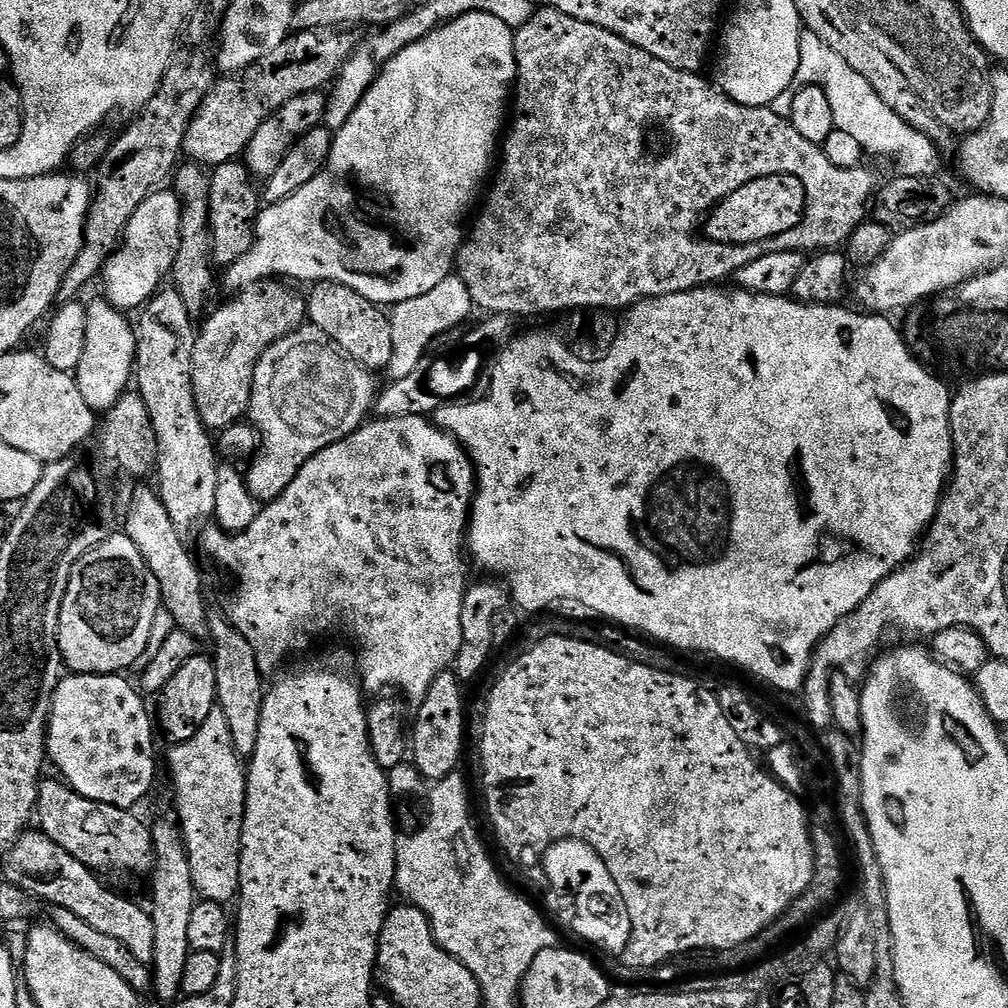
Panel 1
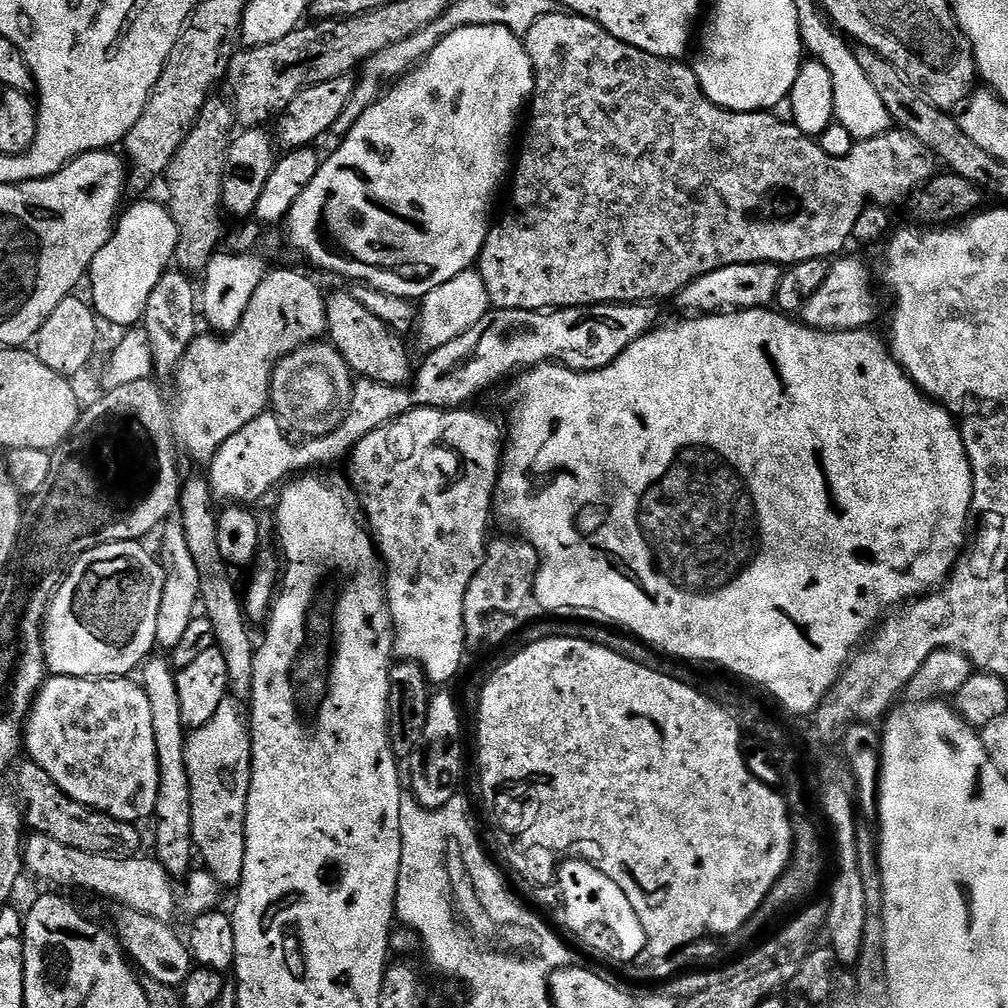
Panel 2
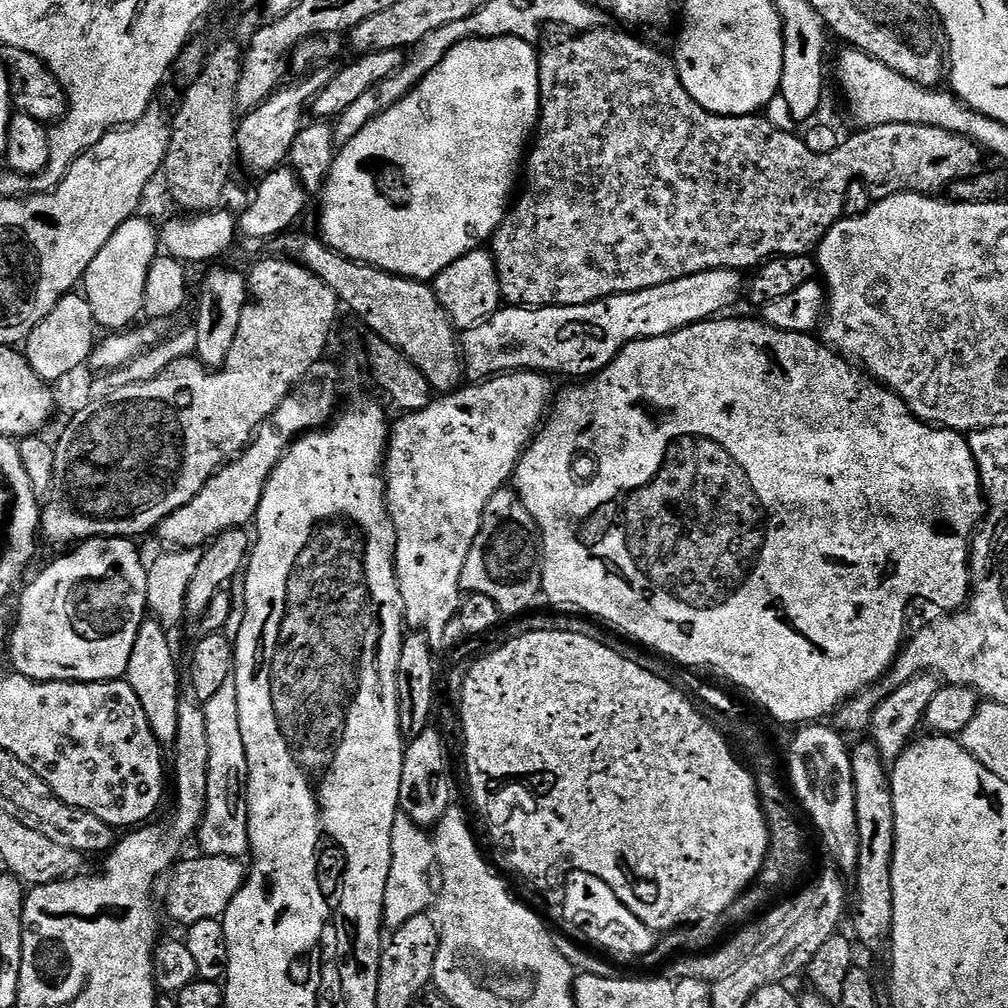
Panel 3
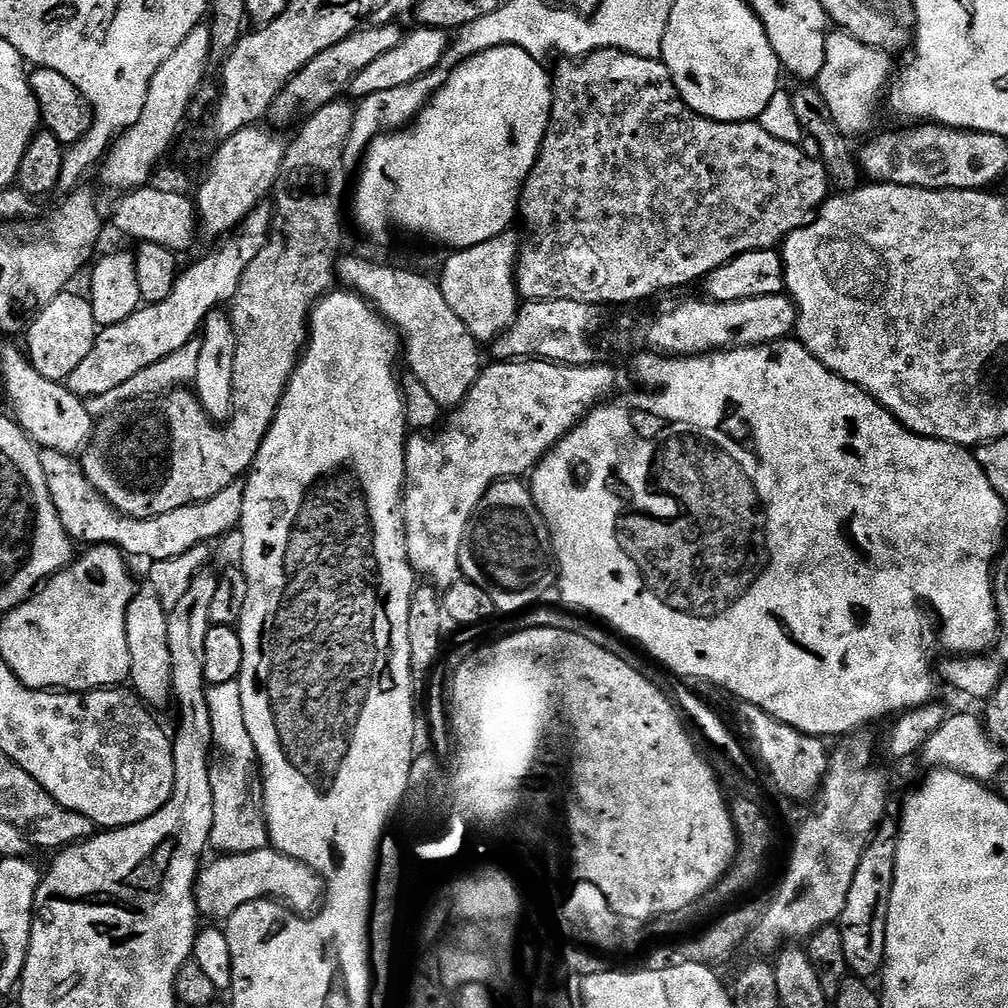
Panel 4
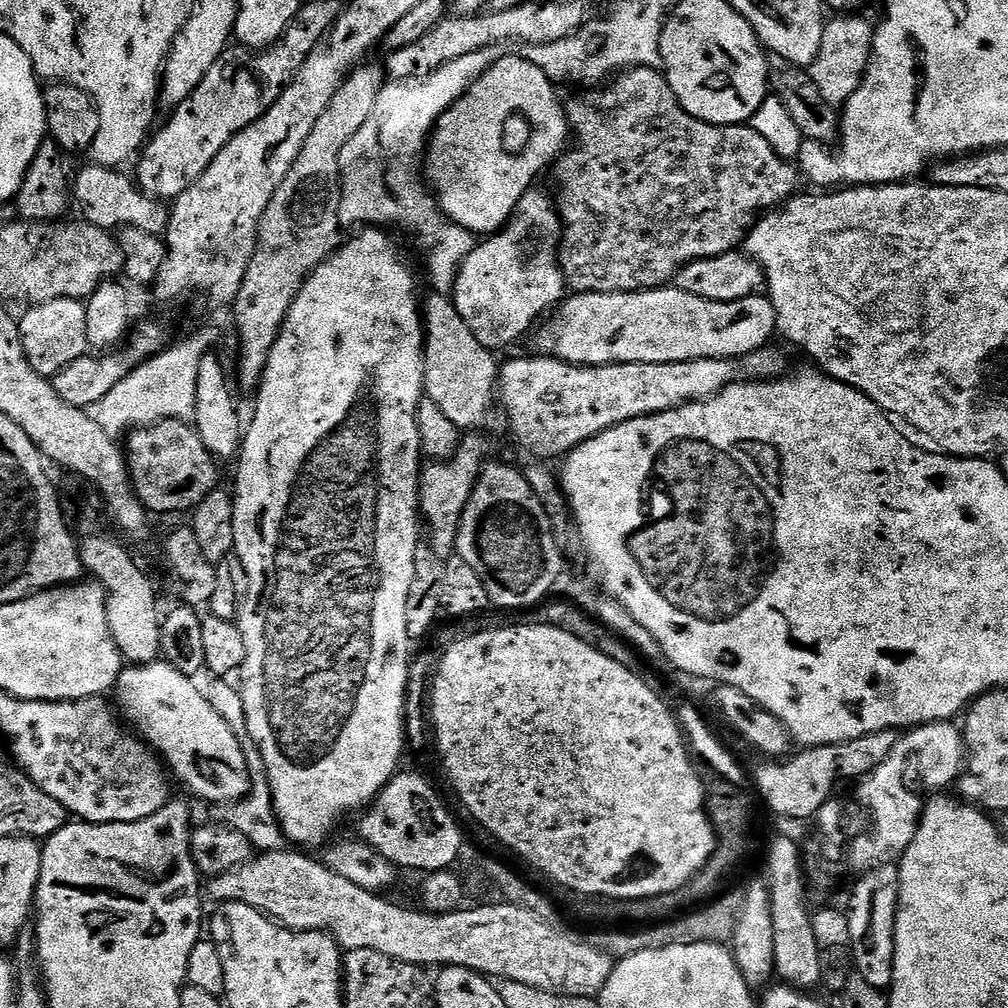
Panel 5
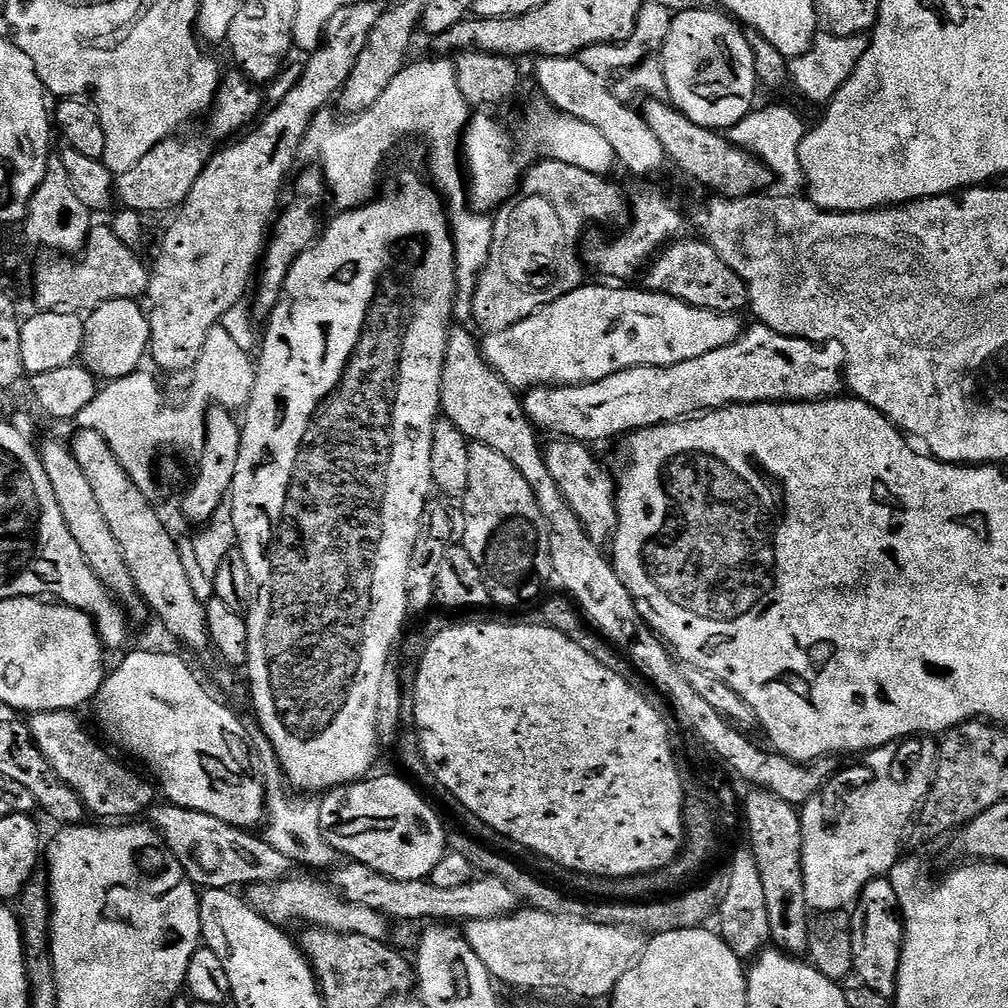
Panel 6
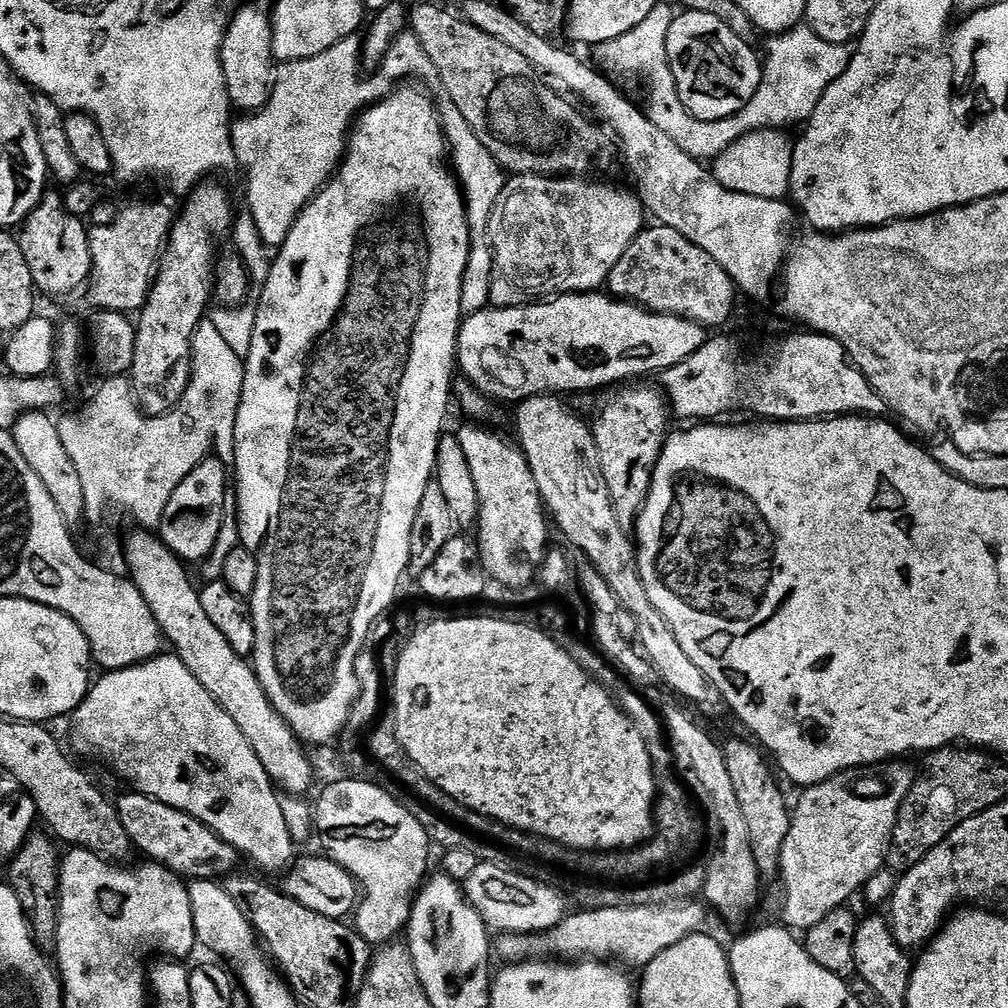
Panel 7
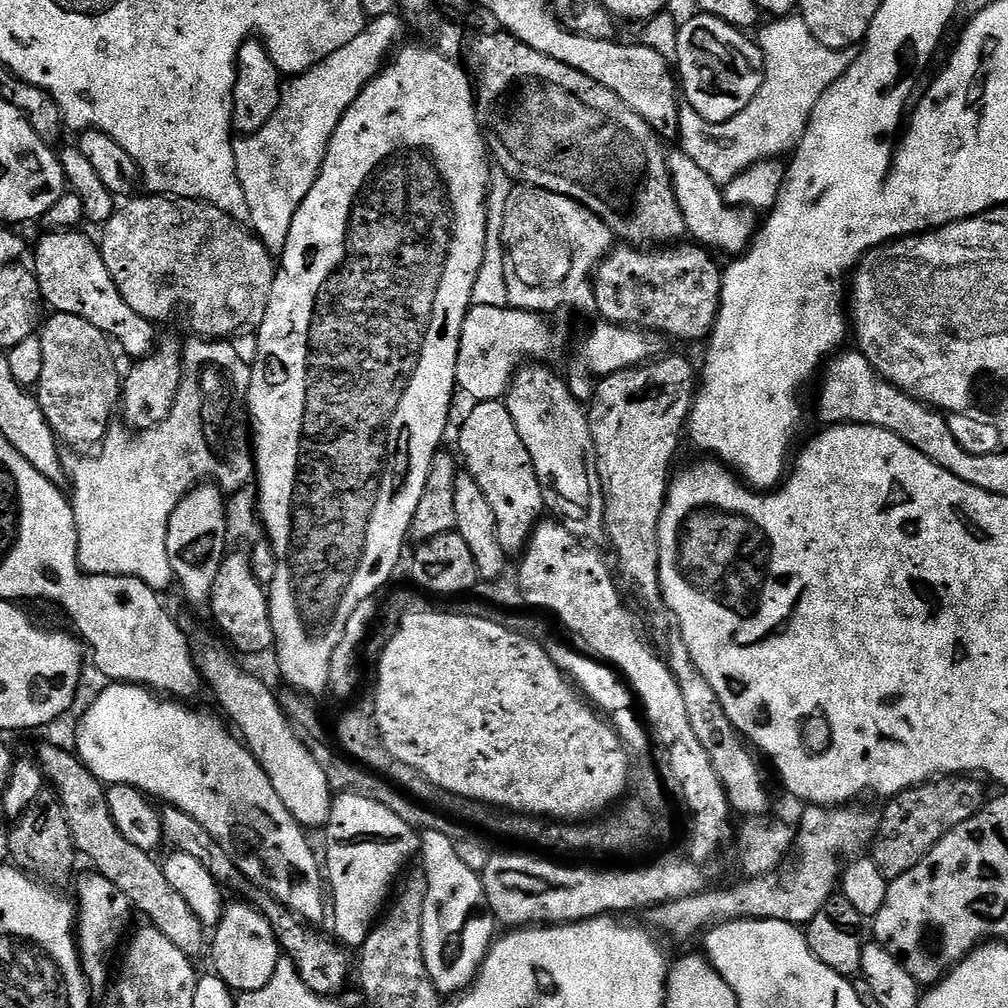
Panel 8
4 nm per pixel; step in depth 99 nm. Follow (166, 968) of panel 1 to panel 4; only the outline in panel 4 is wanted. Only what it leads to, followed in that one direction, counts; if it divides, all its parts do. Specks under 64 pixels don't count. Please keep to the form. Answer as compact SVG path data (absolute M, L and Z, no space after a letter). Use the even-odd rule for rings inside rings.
M137 591L132 597L130 606L126 610L126 646L130 650L130 677L131 691L140 697L149 709L157 710L165 700L172 695L172 671L170 670L170 642L168 641L168 613L164 612L162 602L155 592Z

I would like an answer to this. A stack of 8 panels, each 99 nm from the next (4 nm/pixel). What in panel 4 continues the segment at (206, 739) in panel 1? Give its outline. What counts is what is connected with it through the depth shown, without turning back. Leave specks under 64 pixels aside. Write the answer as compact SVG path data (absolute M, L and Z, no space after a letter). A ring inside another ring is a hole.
M239 679L208 688L208 706L210 708L210 726L215 751L228 756L221 768L211 769L212 777L212 829L208 843L220 854L234 852L253 852L269 847L268 830L264 827L261 805L252 797L252 779L258 776L258 761L254 744L250 742L250 732L246 730L246 718L242 718L242 694Z

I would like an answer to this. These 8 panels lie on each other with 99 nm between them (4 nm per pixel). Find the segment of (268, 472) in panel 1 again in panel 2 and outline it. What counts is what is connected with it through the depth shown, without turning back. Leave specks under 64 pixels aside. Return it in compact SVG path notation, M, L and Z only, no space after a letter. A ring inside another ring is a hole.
M328 342L303 344L286 354L272 369L268 386L270 411L285 429L293 428L304 438L333 432L350 407L354 373Z

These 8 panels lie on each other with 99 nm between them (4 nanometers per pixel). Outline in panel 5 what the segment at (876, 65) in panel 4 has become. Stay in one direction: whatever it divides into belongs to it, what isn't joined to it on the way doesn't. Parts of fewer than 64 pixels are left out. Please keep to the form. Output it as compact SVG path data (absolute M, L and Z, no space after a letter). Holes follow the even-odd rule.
M840 14L832 19L824 25L820 54L810 65L810 73L826 102L835 106L843 106L858 90L864 80L864 73L868 70L872 55L874 24L863 20L860 14Z

